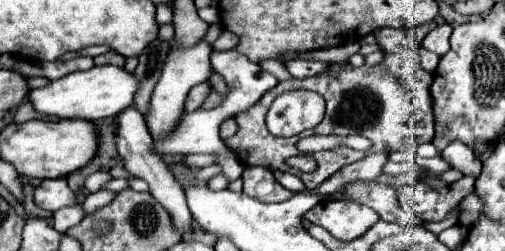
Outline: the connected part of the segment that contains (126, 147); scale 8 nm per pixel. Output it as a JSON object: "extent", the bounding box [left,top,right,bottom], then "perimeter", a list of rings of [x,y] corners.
{"extent":[115,107,191,233],"perimeter":[[[127,107],[123,111],[119,111],[115,115],[115,123],[117,123],[117,131],[115,131],[115,143],[117,143],[117,151],[121,155],[121,159],[125,161],[125,169],[133,175],[133,177],[139,177],[143,181],[149,183],[149,193],[171,213],[175,225],[185,233],[191,229],[191,213],[189,213],[189,207],[187,207],[187,201],[185,201],[185,191],[183,187],[173,179],[173,175],[169,173],[165,161],[161,155],[155,155],[153,151],[153,137],[147,129],[147,123],[145,123],[145,117],[135,109],[135,107]]]}

